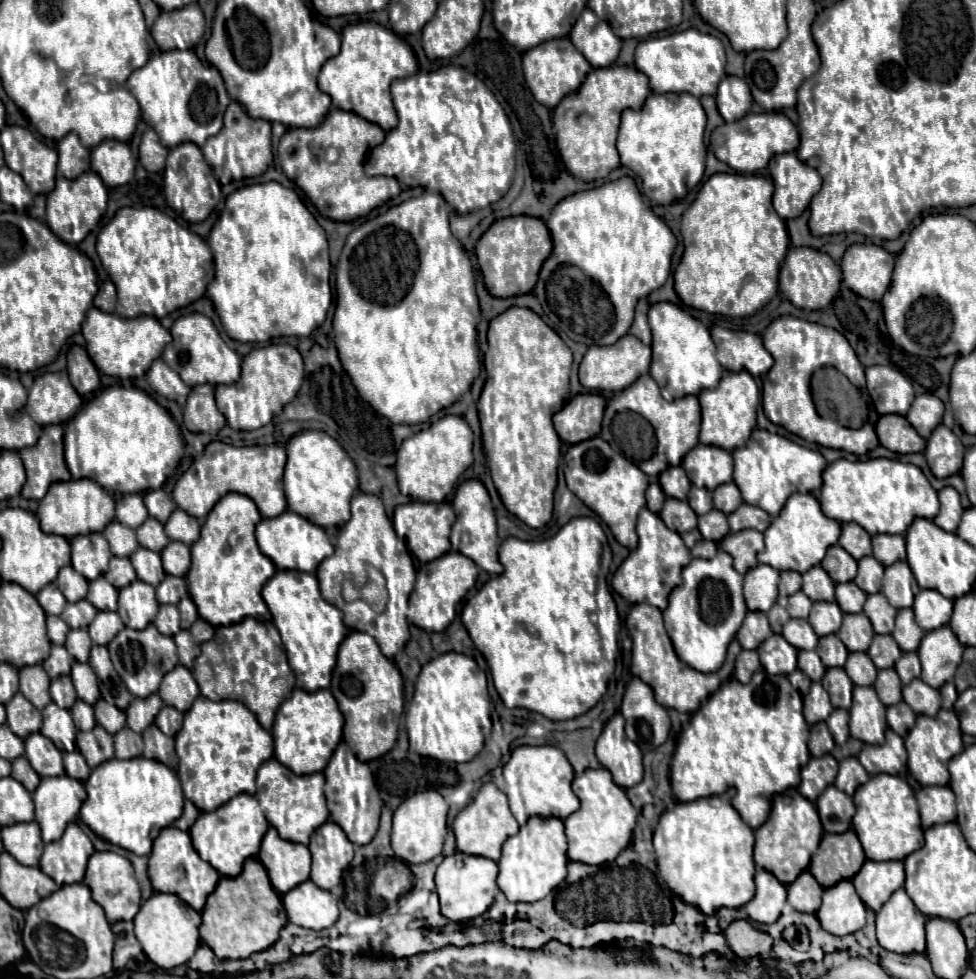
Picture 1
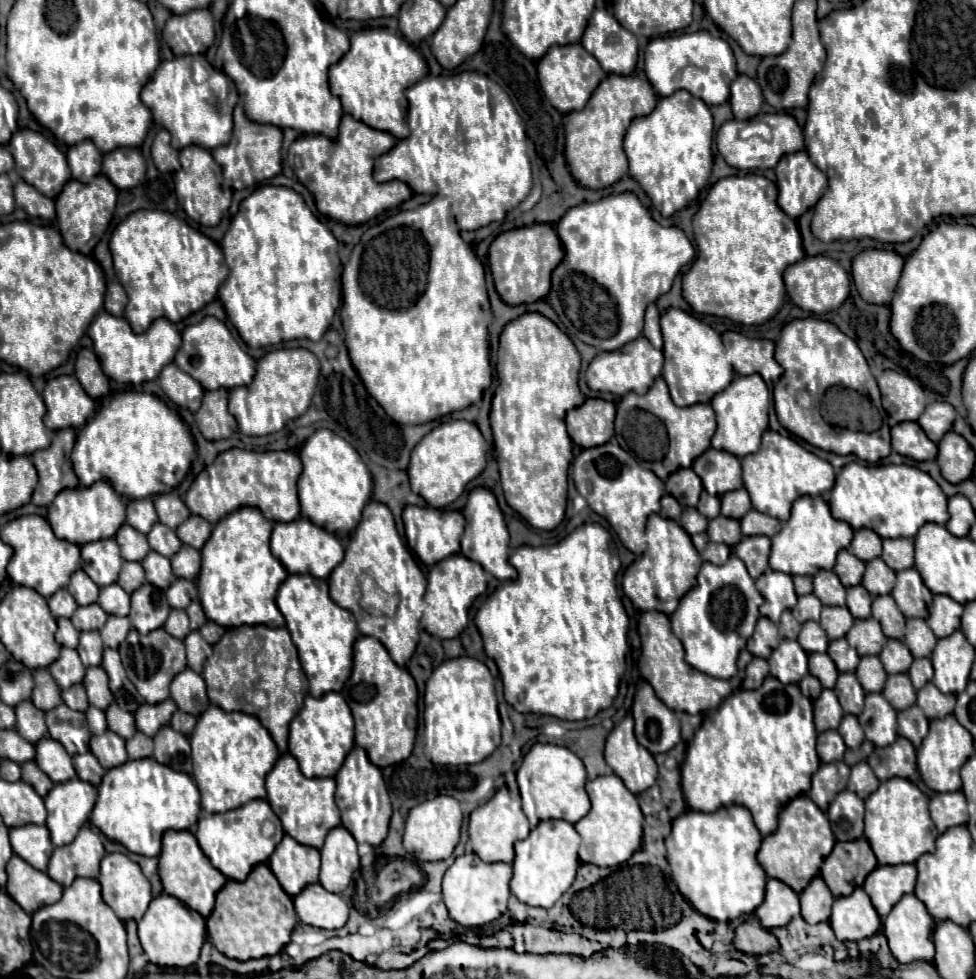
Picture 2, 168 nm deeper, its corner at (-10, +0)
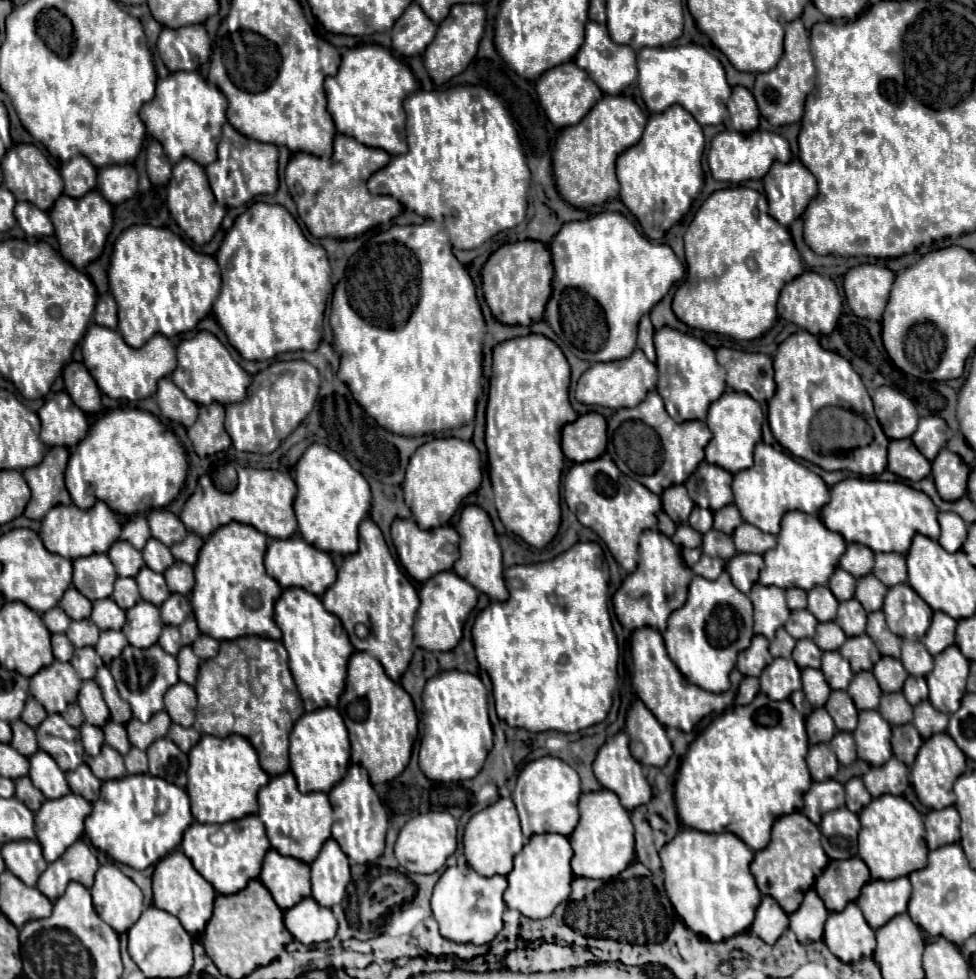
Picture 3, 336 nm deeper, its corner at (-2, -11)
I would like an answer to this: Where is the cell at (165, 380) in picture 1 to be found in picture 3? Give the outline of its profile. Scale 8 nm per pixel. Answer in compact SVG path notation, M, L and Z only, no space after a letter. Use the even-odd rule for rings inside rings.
M170 378L160 380L158 392L154 398L156 398L156 402L158 402L158 406L166 418L170 418L170 420L174 420L186 428L190 428L196 422L198 404L188 400L184 396L184 392Z

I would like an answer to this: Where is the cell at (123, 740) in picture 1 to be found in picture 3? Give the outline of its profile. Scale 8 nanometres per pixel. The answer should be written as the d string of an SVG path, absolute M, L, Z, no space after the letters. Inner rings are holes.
M130 748L130 752L124 756L124 764L128 768L128 774L148 772L148 758L146 758L146 752L140 748Z

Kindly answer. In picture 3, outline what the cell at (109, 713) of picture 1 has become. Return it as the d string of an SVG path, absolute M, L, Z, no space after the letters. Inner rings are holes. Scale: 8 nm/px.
M108 722L104 728L104 738L106 738L106 744L112 746L114 750L118 750L122 756L130 750L130 740L128 740L128 732L126 732L126 726L122 724L116 724L116 722Z

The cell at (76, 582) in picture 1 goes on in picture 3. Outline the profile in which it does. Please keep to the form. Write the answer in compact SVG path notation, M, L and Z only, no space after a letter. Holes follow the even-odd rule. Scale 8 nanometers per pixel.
M70 586L64 592L60 600L60 608L64 608L64 612L68 612L72 620L84 620L92 614L92 602L86 596L82 596L74 586Z

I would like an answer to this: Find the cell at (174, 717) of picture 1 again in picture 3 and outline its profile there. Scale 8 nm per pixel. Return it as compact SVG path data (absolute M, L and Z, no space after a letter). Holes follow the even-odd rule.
M172 724L170 730L168 730L168 738L182 750L182 752L188 752L192 746L198 744L200 740L200 732L196 728L184 728L180 724Z

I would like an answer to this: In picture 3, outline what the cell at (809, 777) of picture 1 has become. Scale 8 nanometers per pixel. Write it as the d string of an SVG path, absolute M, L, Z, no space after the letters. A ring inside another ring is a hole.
M836 780L814 782L804 796L804 814L814 822L820 824L822 816L844 806L844 786Z

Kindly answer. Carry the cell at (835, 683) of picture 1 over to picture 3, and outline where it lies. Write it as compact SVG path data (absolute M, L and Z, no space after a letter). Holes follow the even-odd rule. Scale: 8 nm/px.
M834 690L828 698L828 704L826 704L826 710L828 714L832 716L834 724L838 730L842 732L852 732L856 728L856 720L858 720L858 710L852 702L852 698L846 694L846 692L840 692L840 690Z

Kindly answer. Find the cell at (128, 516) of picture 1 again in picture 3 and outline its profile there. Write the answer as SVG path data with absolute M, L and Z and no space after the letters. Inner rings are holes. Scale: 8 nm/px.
M136 514L132 518L128 518L122 526L122 534L120 534L120 540L126 540L130 542L136 550L142 550L144 544L148 542L150 538L150 528L148 528L148 522L142 514Z

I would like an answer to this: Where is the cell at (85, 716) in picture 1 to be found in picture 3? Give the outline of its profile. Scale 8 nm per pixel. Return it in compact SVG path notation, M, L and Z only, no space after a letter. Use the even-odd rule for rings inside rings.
M84 722L82 728L80 728L80 734L82 734L82 744L84 744L86 754L98 756L98 754L100 754L100 748L102 748L102 744L104 744L102 728L96 728L96 726Z

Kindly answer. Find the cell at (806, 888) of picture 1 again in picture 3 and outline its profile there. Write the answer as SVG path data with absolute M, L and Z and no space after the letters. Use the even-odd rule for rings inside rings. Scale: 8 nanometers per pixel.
M808 890L802 906L790 914L790 930L796 934L800 944L810 944L822 940L826 918L828 910L824 908L824 902L820 896L816 896L814 890Z

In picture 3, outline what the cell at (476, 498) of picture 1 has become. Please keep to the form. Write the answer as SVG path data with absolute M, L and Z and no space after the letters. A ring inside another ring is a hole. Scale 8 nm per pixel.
M466 506L460 514L456 530L460 534L460 558L454 564L454 572L460 578L468 580L468 584L472 584L476 590L488 594L492 600L496 602L508 600L508 590L502 578L502 550L488 514L480 506Z

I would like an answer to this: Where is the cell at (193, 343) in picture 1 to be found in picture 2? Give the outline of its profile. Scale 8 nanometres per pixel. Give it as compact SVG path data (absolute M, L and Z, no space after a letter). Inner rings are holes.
M204 317L200 323L188 325L182 331L182 347L178 349L174 363L208 391L220 387L232 389L240 385L250 385L256 367L256 361L240 349L240 345L230 335L228 327L216 317Z

